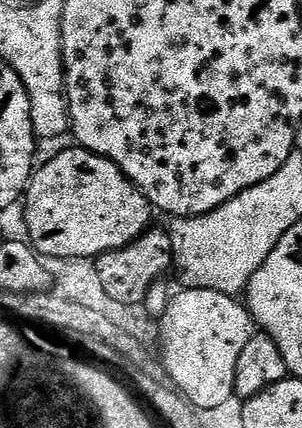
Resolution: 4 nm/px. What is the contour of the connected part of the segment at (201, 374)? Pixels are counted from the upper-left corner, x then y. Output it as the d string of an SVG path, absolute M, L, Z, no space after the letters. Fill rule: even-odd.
M186 287L181 290L171 296L166 313L156 325L160 337L160 353L158 352L160 365L170 377L169 382L196 411L215 408L234 395L236 361L246 343L255 336L256 324L247 306L236 297L209 289Z

